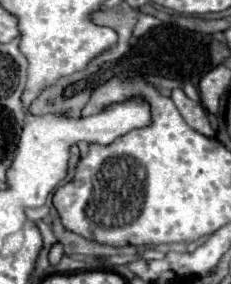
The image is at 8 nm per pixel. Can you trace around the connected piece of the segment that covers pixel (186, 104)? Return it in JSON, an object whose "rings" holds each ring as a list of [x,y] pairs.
{"rings":[[[180,88],[172,90],[172,96],[170,98],[172,98],[172,102],[176,104],[176,108],[180,110],[182,118],[186,120],[186,124],[190,128],[194,128],[196,132],[200,132],[204,136],[214,136],[214,130],[212,130],[212,126],[208,122],[208,114],[206,114],[206,110],[202,108],[200,102],[190,100]]]}

